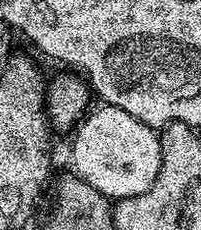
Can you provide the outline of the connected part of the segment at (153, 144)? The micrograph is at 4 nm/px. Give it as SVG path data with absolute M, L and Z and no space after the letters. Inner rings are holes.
M99 105L83 117L73 133L73 173L87 179L111 200L146 193L155 184L162 165L162 142L157 129L148 127L120 107Z

